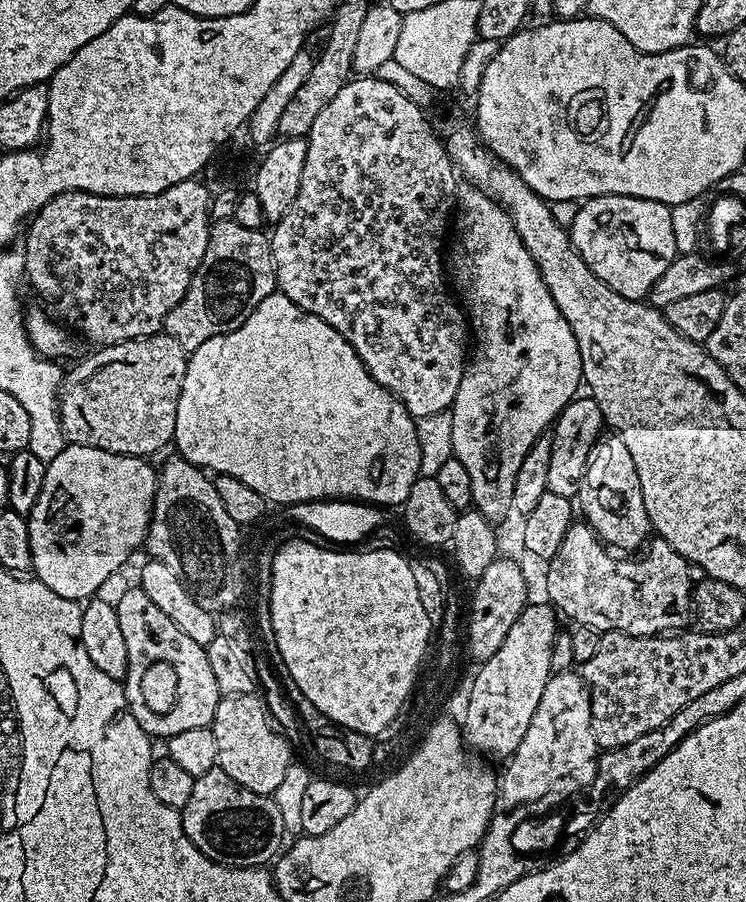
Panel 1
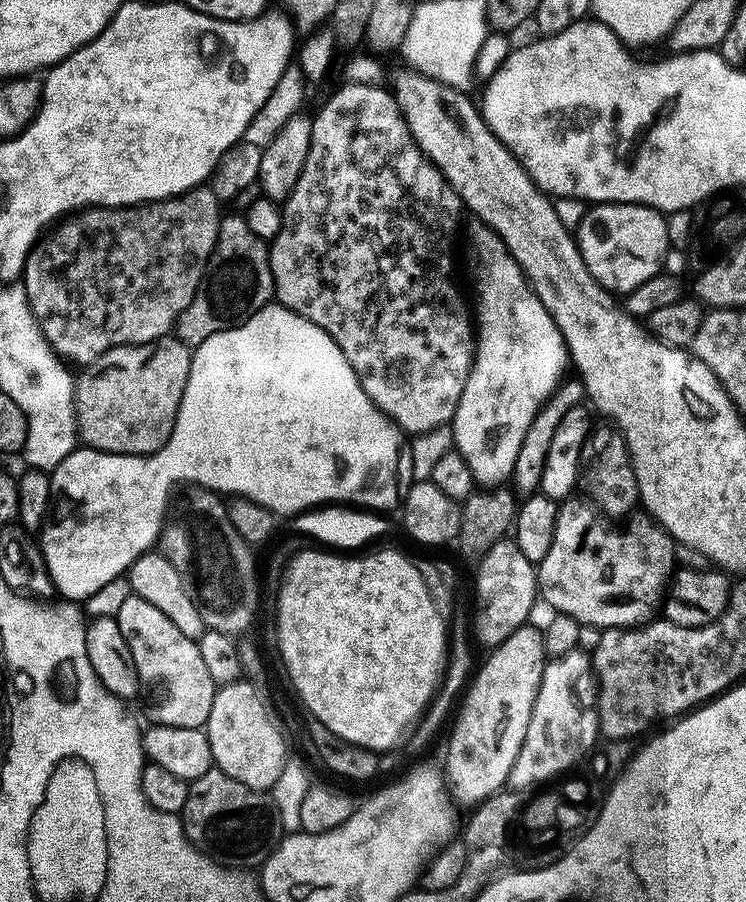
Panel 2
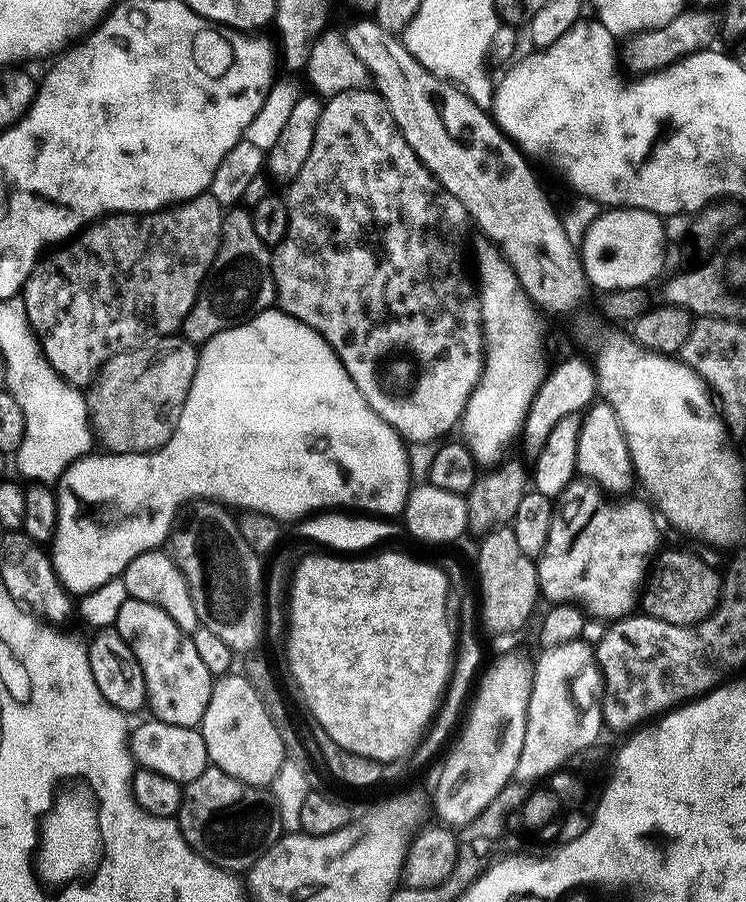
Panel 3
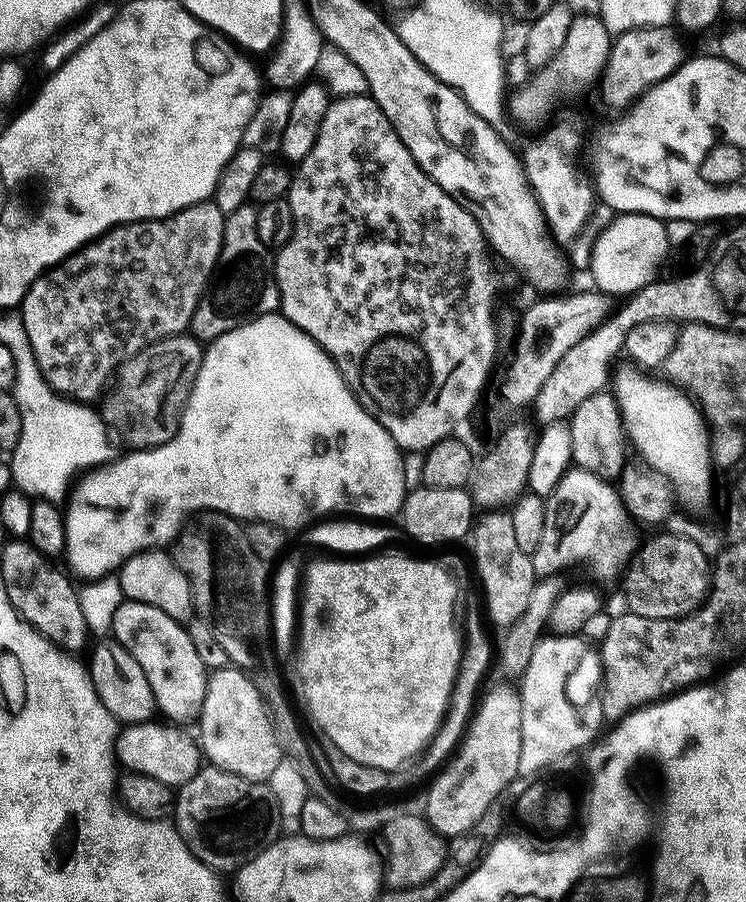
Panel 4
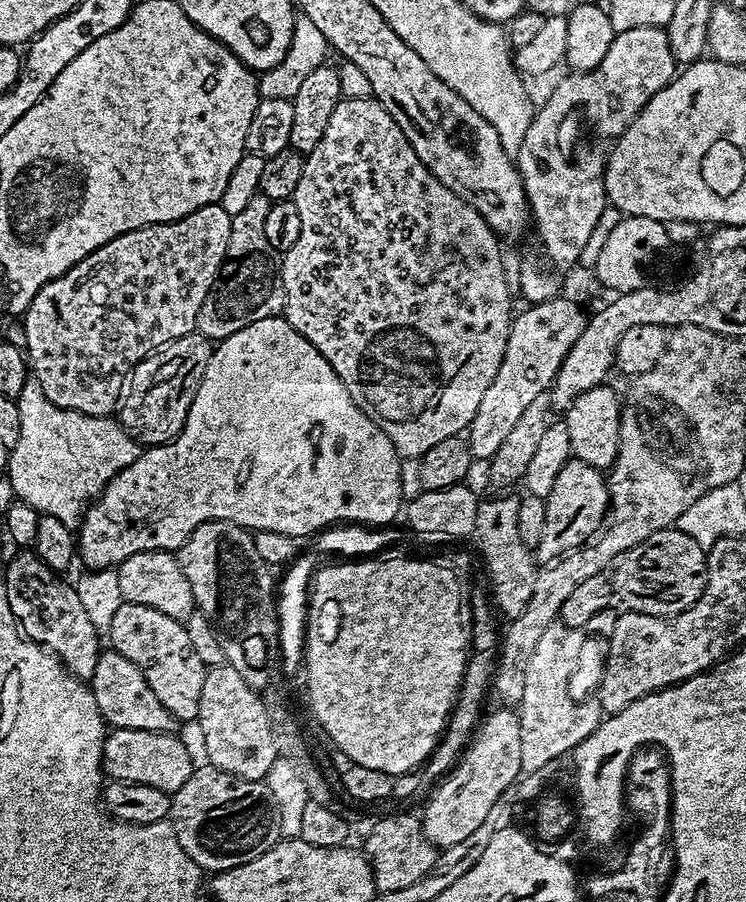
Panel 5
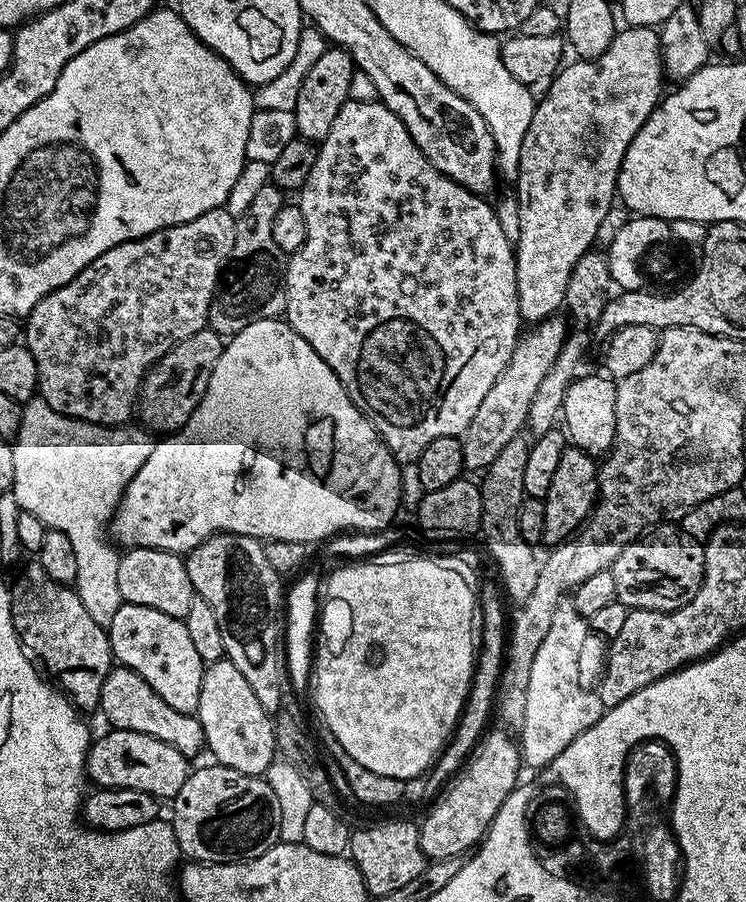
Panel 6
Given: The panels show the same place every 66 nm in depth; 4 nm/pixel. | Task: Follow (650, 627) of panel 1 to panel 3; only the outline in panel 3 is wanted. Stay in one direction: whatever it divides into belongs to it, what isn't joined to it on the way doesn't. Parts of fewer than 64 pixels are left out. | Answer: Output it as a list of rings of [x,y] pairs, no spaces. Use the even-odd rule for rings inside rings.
[[[573,482],[560,493],[552,513],[550,538],[544,552],[535,561],[536,580],[540,584],[539,595],[543,599],[545,596],[552,604],[573,604],[597,620],[615,622],[633,615],[641,603],[642,589],[645,587],[644,575],[652,559],[654,564],[661,551],[660,528],[656,525],[658,516],[643,499],[628,498],[619,503],[622,504],[620,506],[600,504],[601,493],[591,483],[580,483],[584,484]]]

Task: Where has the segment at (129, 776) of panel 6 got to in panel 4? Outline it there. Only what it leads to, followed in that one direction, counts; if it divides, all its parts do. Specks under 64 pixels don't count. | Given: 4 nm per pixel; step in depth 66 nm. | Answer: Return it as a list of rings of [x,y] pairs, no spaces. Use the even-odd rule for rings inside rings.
[[[171,723],[127,725],[116,739],[116,756],[121,765],[124,764],[132,772],[141,772],[150,778],[158,778],[158,782],[166,782],[179,786],[194,778],[194,774],[202,767],[202,749],[195,739],[192,740],[183,732],[183,727]]]

